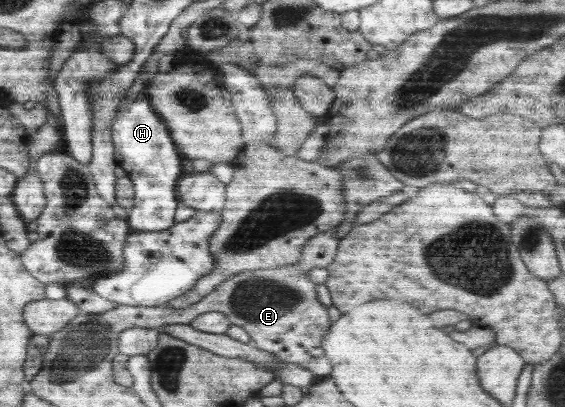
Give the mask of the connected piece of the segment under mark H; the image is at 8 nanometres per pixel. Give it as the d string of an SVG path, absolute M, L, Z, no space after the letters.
M145 91L139 93L127 103L126 92L121 96L116 115L110 123L110 138L112 138L112 146L114 146L115 163L124 166L127 178L134 182L134 208L128 210L127 223L134 231L161 231L170 228L176 224L174 222L175 210L177 209L178 199L176 196L176 185L178 180L184 174L181 165L182 155L175 146L170 137L165 123L159 118L158 114L153 110L153 106L148 103L148 95Z

